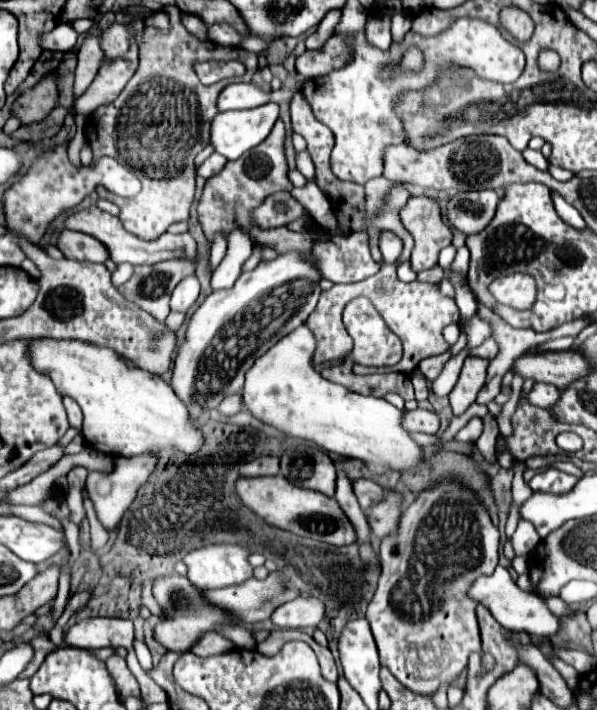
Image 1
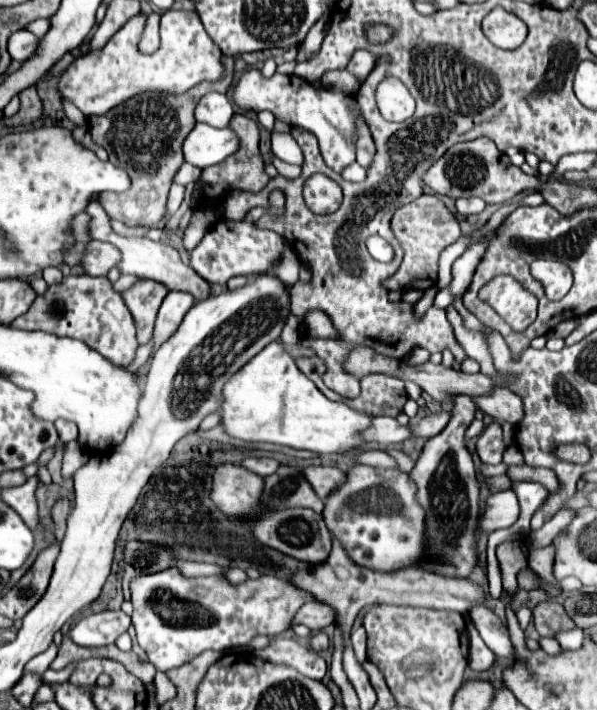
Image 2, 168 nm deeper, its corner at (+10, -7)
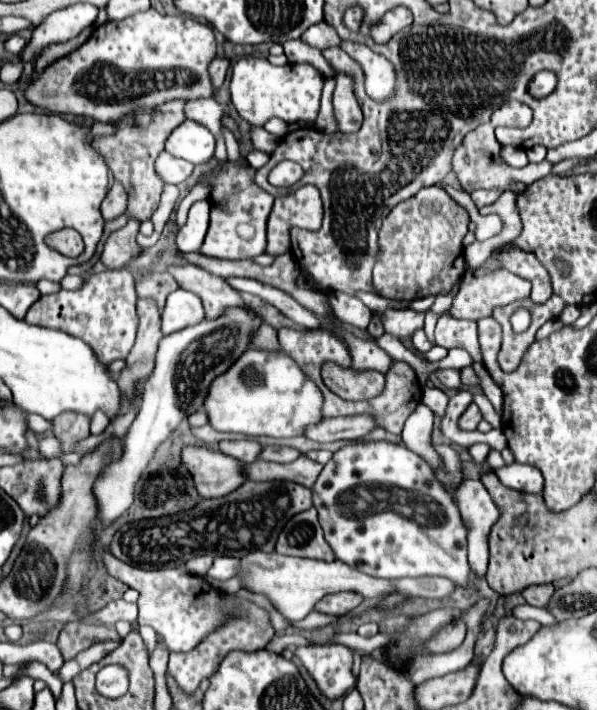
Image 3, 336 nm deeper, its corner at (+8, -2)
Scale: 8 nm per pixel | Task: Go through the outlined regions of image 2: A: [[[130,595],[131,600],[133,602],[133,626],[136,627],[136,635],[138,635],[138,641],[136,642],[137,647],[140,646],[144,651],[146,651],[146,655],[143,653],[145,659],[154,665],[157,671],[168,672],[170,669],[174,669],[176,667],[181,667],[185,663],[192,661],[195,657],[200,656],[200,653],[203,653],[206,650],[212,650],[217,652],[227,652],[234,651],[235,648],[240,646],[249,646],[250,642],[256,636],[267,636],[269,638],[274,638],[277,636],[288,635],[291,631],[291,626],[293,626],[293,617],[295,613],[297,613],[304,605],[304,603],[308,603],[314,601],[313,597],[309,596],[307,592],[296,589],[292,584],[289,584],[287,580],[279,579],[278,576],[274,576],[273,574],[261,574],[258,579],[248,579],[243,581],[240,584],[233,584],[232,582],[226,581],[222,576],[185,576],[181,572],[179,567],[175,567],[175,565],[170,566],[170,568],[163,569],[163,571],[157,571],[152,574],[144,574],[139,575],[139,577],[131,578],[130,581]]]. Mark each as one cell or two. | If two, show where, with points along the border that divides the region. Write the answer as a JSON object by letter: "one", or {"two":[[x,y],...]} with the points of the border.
{"A":"one"}

